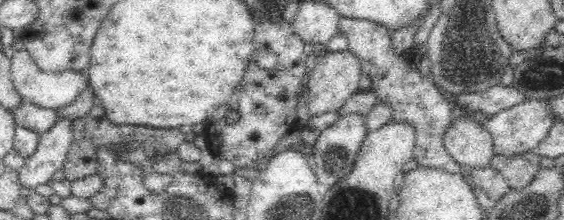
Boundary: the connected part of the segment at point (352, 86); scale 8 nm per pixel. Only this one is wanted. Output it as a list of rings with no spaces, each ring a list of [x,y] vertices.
[[[326,51],[319,55],[314,70],[311,72],[308,84],[308,99],[310,117],[320,115],[327,111],[336,111],[343,106],[343,103],[349,99],[351,95],[356,94],[360,89],[358,82],[360,81],[362,67],[360,60],[350,51],[333,53]]]

